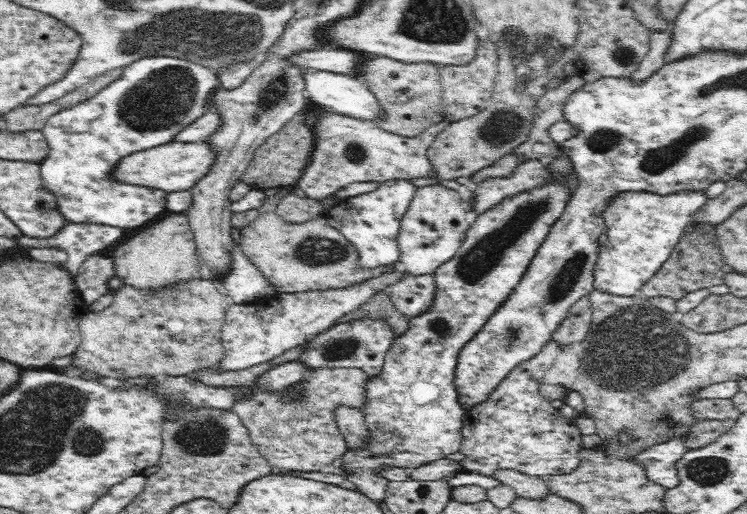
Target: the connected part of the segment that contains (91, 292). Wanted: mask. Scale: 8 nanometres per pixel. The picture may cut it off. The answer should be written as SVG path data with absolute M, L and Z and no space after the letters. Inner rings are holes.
M100 253L91 254L81 264L78 278L78 294L87 306L104 296L114 284L108 284L108 280L114 276L112 260Z

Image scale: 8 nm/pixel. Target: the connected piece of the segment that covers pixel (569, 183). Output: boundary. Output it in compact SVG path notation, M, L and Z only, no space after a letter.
M532 158L524 160L508 176L484 178L484 180L478 182L474 186L474 190L472 190L472 200L470 200L471 206L469 208L474 211L476 216L478 214L482 215L484 211L499 205L500 202L505 201L507 198L515 197L529 190L545 187L546 185L564 185L566 192L568 192L569 196L572 196L578 188L579 178L574 170L570 170L570 172L553 172L551 164L547 164L546 159Z

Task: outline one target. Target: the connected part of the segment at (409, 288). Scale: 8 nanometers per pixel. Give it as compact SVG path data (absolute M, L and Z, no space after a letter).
M408 275L389 288L394 306L404 316L416 316L428 310L434 298L434 275Z

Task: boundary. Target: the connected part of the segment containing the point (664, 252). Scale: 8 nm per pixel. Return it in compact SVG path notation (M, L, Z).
M628 190L610 196L602 210L606 234L593 270L594 289L617 297L634 296L668 260L685 228L694 223L694 214L708 199L703 190L680 190L669 195Z

